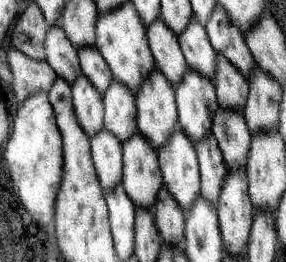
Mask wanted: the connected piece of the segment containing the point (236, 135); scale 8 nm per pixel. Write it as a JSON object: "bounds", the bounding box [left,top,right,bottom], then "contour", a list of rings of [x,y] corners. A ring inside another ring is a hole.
{"bounds":[211,108,252,169],"contour":[[[218,108],[213,116],[211,130],[217,139],[227,168],[245,169],[252,134],[244,112]]]}

